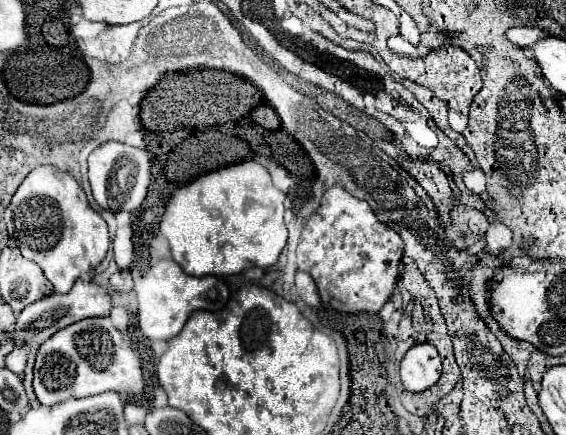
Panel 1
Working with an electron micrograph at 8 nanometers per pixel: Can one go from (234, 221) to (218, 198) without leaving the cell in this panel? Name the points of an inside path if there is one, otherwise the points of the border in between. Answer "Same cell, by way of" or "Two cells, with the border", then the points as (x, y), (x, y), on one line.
Same cell, by way of (226, 210)

